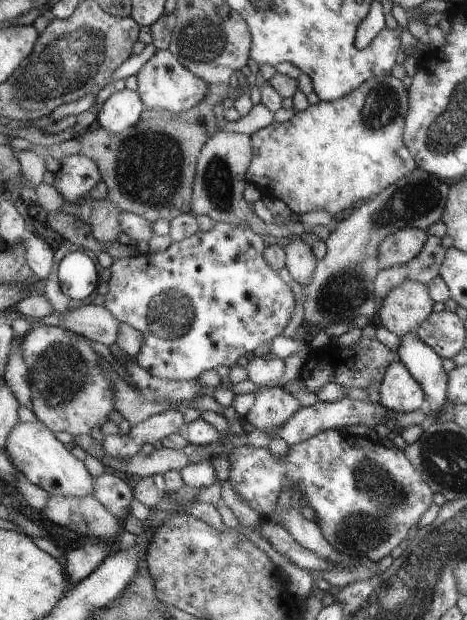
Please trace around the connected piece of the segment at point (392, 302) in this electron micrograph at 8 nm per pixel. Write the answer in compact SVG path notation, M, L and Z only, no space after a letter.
M418 281L396 285L382 301L374 321L398 337L413 332L429 318L434 309L429 288Z

